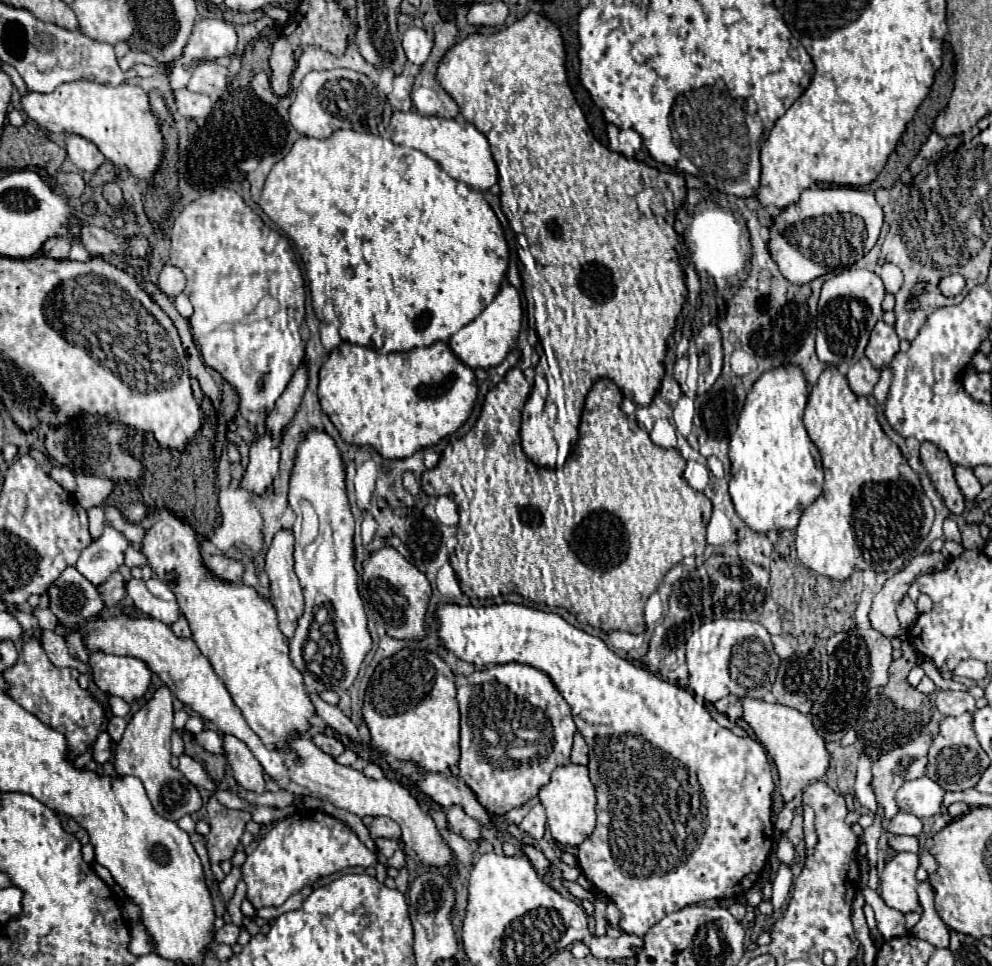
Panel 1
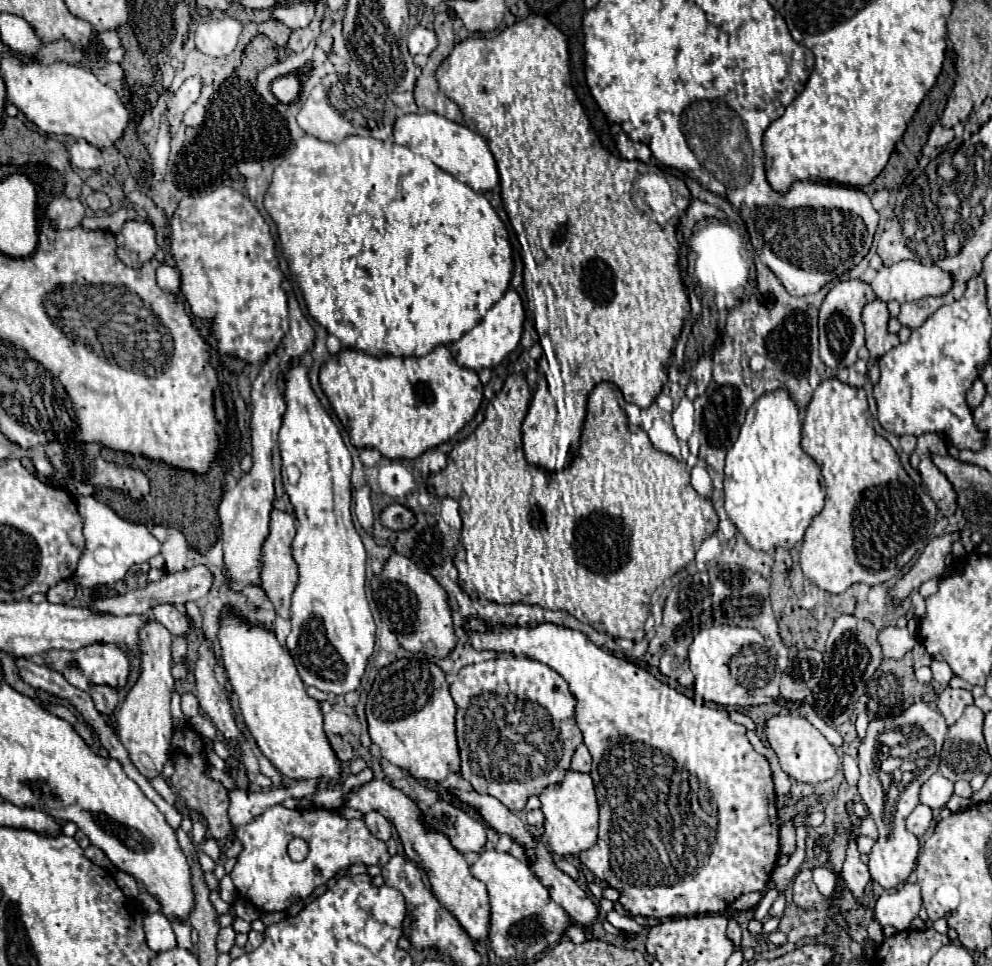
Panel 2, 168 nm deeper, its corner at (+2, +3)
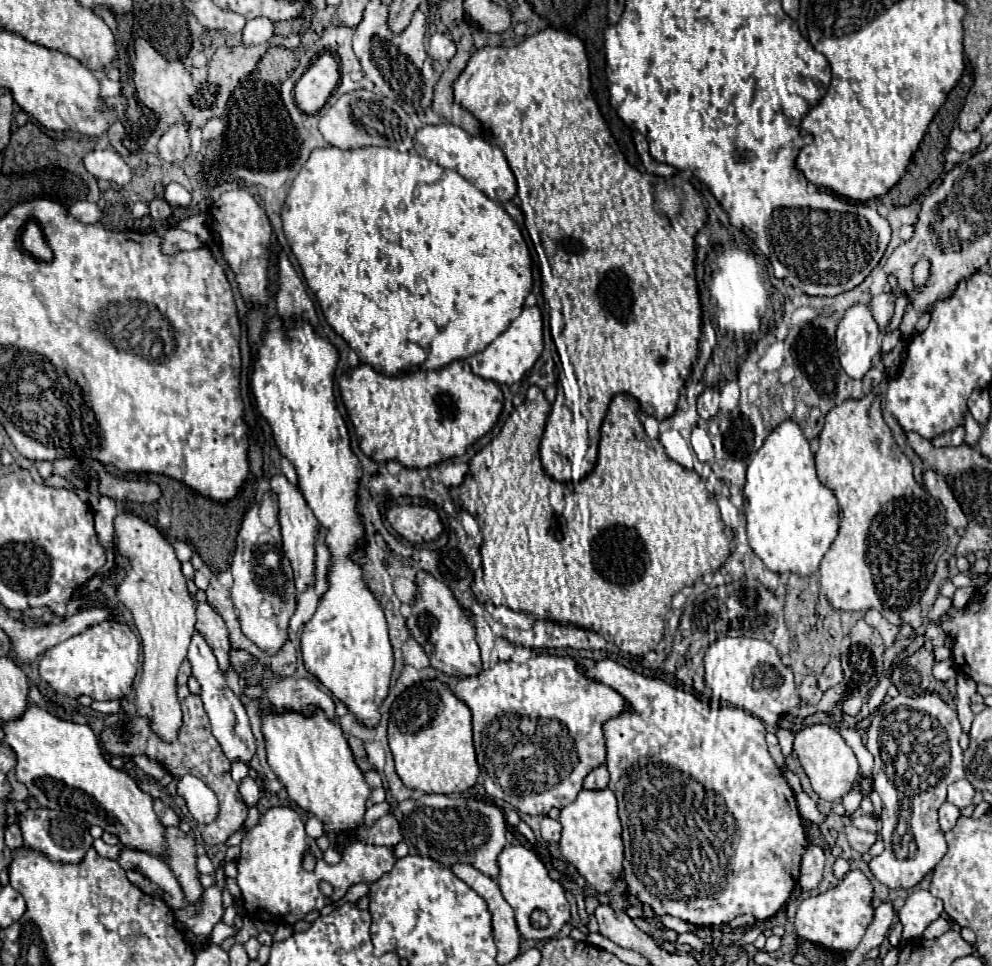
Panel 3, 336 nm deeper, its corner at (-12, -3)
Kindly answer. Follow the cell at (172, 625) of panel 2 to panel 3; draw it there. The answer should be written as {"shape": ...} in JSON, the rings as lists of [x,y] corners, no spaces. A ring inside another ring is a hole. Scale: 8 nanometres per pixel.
{"shape":[[[195,633],[193,639],[191,639],[191,645],[189,645],[189,657],[191,661],[191,667],[193,667],[193,677],[199,681],[201,685],[201,699],[203,699],[203,705],[205,705],[205,711],[209,715],[209,723],[211,723],[211,731],[215,735],[215,739],[219,741],[223,753],[227,755],[227,759],[231,763],[235,761],[241,761],[245,765],[251,763],[253,755],[255,755],[255,739],[253,739],[253,733],[251,733],[251,725],[249,725],[249,719],[247,719],[247,713],[245,713],[245,707],[243,703],[239,701],[239,697],[235,697],[235,693],[227,687],[227,681],[225,681],[225,675],[223,671],[219,671],[219,665],[217,665],[217,659],[211,651],[211,647],[205,643],[205,639],[201,637],[201,633]]]}

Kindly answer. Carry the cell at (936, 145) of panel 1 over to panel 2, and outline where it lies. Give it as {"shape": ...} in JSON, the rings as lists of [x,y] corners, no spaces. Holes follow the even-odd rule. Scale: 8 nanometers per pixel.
{"shape":[[[935,125],[935,127],[931,129],[931,133],[929,133],[927,145],[929,145],[929,147],[943,147],[943,145],[947,145],[951,139],[953,139],[953,129],[945,129],[945,127],[941,127],[941,125]]]}

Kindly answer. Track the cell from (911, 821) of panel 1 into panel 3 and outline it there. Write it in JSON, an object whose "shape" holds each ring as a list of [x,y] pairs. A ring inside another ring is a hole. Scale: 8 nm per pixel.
{"shape":[[[943,803],[943,805],[941,805],[941,809],[939,809],[939,825],[941,825],[941,829],[943,829],[945,833],[955,827],[955,823],[957,823],[959,817],[961,817],[959,807],[955,807],[955,805],[951,805],[951,803]]]}

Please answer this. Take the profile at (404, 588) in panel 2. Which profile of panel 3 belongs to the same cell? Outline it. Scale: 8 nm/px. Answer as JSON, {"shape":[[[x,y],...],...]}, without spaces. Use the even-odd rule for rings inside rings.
{"shape":[[[425,571],[417,575],[417,585],[421,589],[421,595],[411,605],[413,613],[407,619],[411,637],[425,649],[425,653],[431,659],[431,665],[437,671],[443,671],[445,675],[451,677],[479,675],[483,667],[481,667],[481,651],[475,641],[475,629],[471,619],[463,613],[463,607],[455,599],[453,591]]]}

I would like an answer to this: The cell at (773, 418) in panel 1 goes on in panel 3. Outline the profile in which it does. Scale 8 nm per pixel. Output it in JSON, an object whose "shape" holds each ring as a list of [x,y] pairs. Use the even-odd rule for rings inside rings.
{"shape":[[[785,421],[765,439],[763,447],[747,467],[747,483],[743,493],[749,545],[765,567],[773,573],[795,573],[803,577],[817,573],[823,555],[829,551],[839,531],[839,507],[835,495],[817,479],[809,441],[803,437],[803,431],[797,423]]]}

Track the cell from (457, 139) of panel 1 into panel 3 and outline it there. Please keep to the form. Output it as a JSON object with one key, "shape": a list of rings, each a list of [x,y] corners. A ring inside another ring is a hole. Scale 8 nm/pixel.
{"shape":[[[443,123],[443,125],[425,125],[423,129],[419,129],[413,137],[413,145],[415,151],[431,161],[437,161],[441,167],[445,169],[453,169],[457,171],[461,177],[465,177],[469,183],[473,183],[479,191],[483,191],[489,199],[499,201],[499,203],[507,203],[513,199],[513,195],[517,193],[517,183],[515,183],[515,175],[507,165],[507,159],[503,155],[503,151],[499,147],[489,145],[487,141],[483,141],[481,137],[473,137],[467,131],[463,131],[461,127],[453,125],[453,123]]]}

